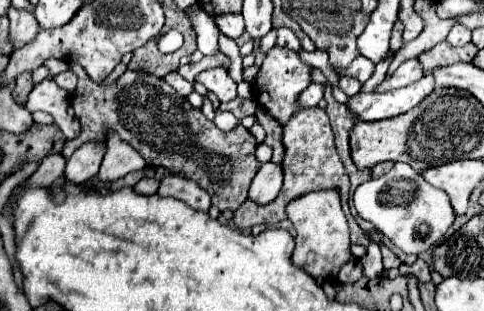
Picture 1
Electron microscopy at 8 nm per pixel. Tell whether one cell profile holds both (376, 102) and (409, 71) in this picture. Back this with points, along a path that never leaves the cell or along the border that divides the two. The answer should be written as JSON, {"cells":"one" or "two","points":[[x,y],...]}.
{"cells":"two","points":[[374,92],[386,93],[401,87],[407,87],[411,83],[420,81],[424,74]]}

